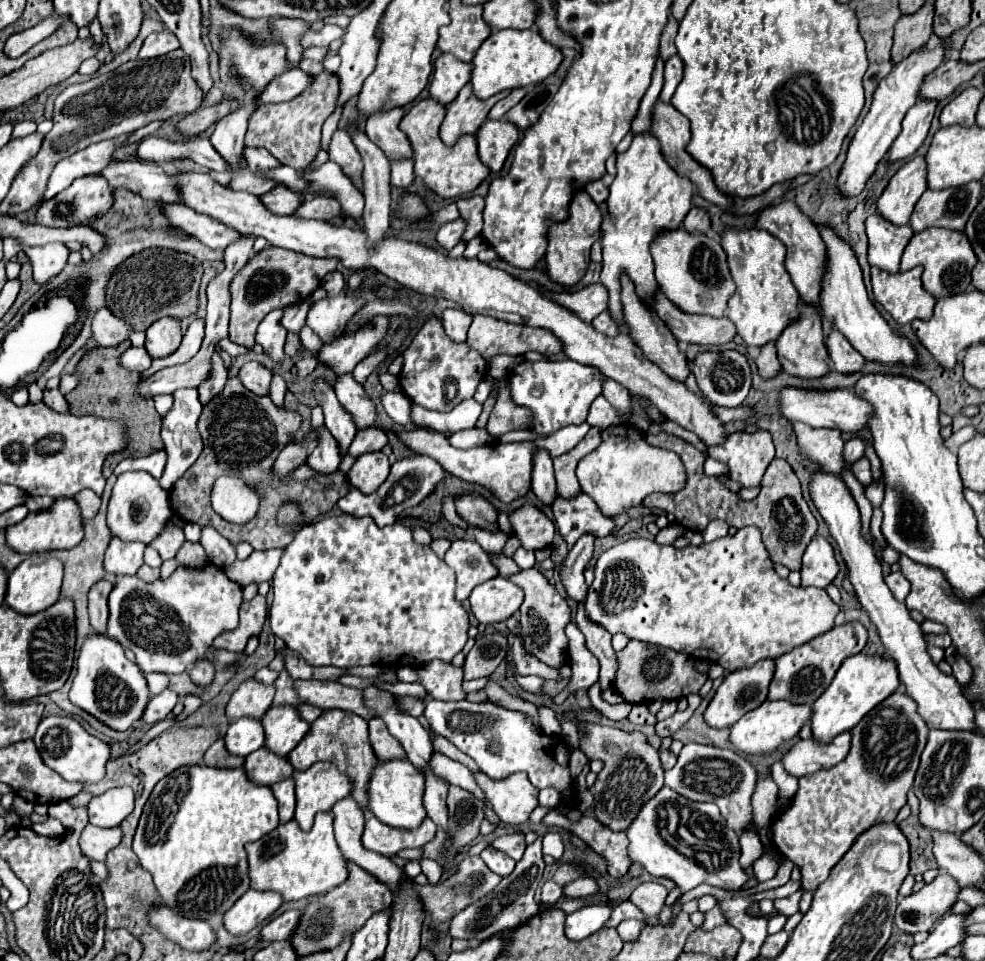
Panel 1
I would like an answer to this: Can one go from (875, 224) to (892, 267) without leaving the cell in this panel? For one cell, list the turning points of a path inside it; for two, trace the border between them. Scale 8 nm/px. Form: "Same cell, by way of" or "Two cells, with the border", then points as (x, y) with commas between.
Same cell, by way of (880, 246)

